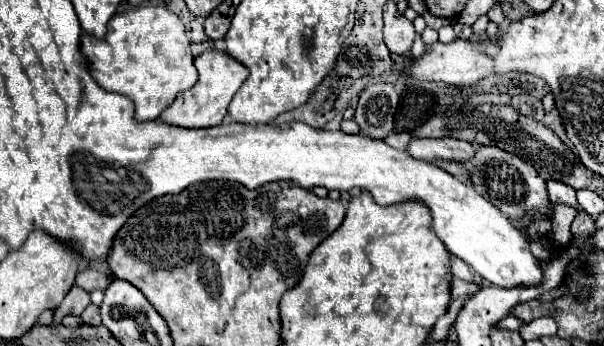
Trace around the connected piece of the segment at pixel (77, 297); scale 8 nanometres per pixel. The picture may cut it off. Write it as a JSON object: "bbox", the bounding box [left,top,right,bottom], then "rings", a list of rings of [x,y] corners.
{"bbox":[54,286,90,326],"rings":[[[72,286],[68,296],[62,300],[62,304],[58,308],[54,308],[54,326],[60,324],[66,314],[80,316],[88,304],[90,304],[90,294],[78,286]]]}

